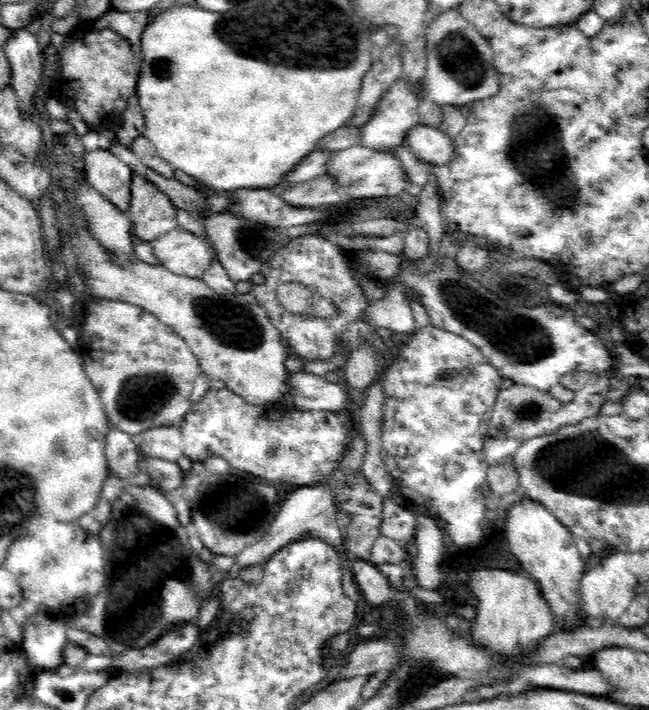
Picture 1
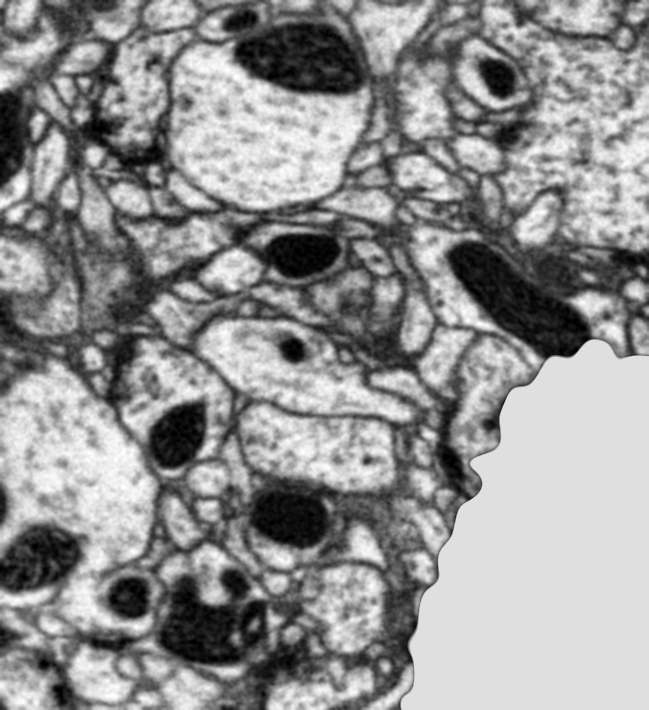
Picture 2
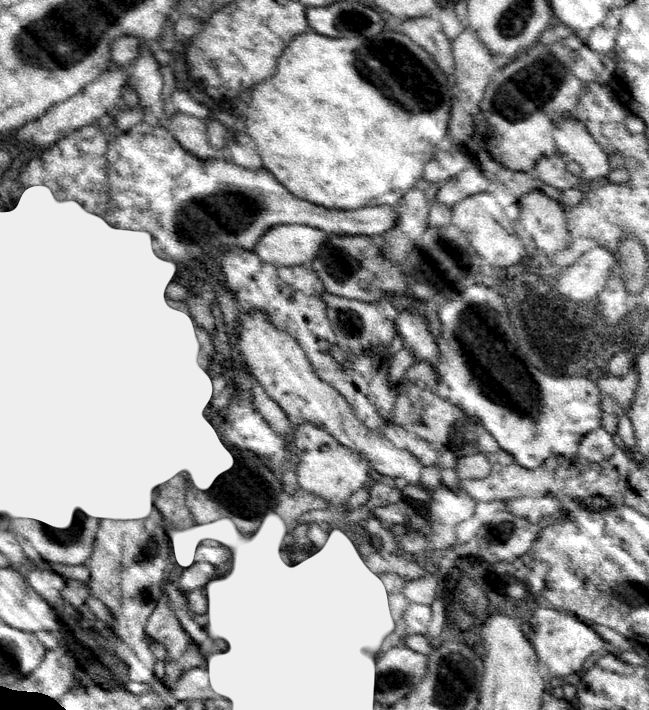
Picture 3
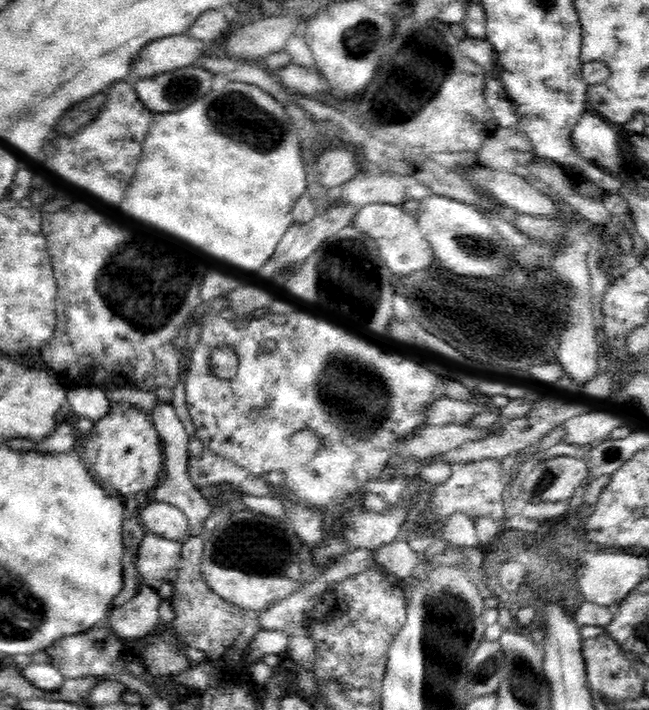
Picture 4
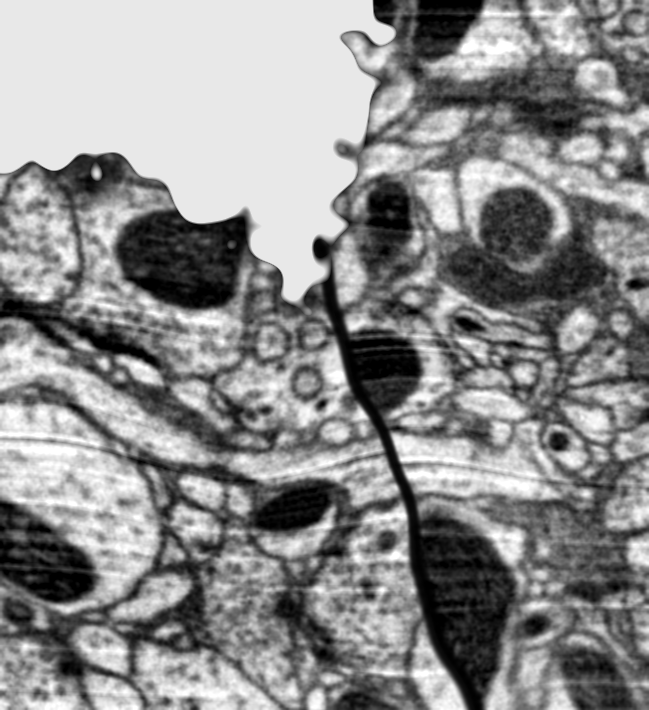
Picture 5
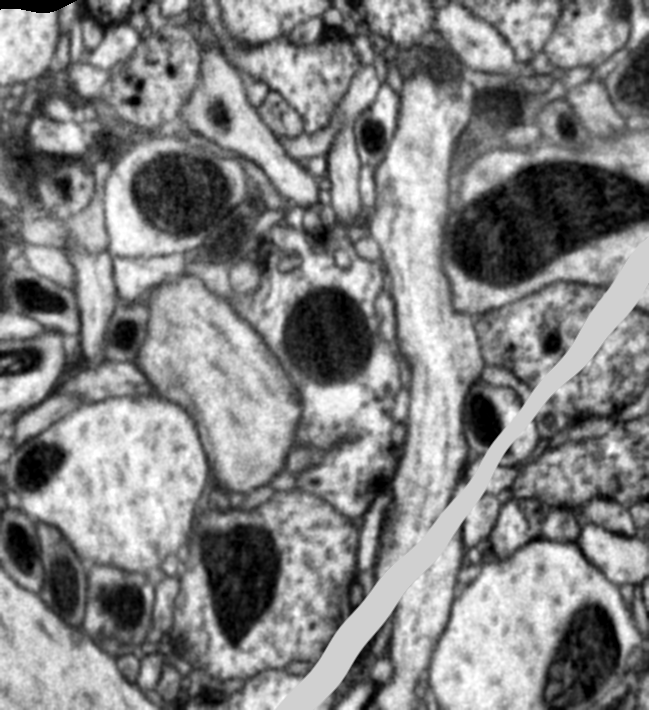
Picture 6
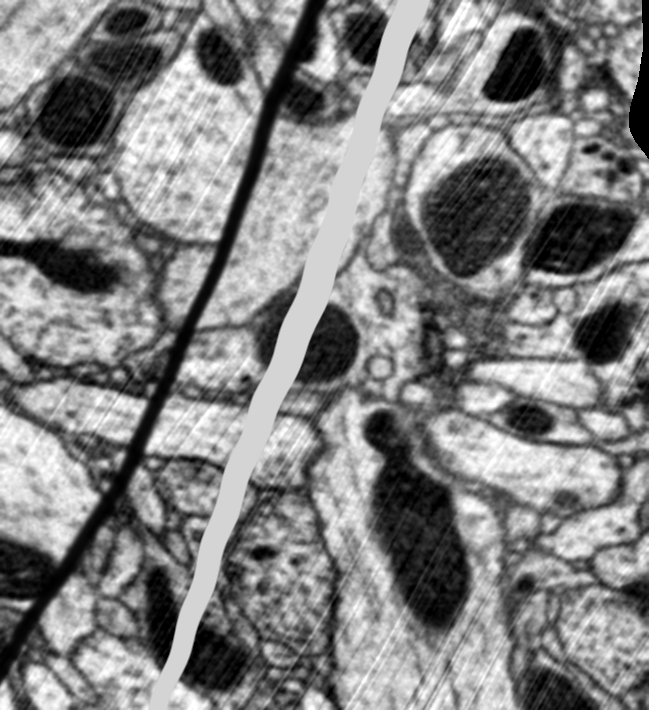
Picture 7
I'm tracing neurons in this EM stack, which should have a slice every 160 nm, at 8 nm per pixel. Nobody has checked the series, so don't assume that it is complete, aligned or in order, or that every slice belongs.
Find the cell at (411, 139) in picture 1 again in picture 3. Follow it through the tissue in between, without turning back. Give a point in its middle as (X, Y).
(543, 217)

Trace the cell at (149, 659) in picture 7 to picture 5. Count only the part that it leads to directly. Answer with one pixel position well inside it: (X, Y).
(205, 705)

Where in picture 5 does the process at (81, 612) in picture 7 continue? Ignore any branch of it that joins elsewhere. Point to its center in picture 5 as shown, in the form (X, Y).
(166, 589)

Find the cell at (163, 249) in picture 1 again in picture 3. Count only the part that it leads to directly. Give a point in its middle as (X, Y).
(286, 245)

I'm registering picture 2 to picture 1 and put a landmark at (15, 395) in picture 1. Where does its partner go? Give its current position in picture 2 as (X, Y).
(62, 454)

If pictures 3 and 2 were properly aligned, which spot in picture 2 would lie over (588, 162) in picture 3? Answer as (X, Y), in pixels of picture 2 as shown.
(519, 101)

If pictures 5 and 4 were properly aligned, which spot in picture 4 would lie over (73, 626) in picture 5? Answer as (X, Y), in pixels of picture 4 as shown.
(24, 673)

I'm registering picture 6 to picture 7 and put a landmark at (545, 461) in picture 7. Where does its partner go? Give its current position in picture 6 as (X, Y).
(418, 118)

